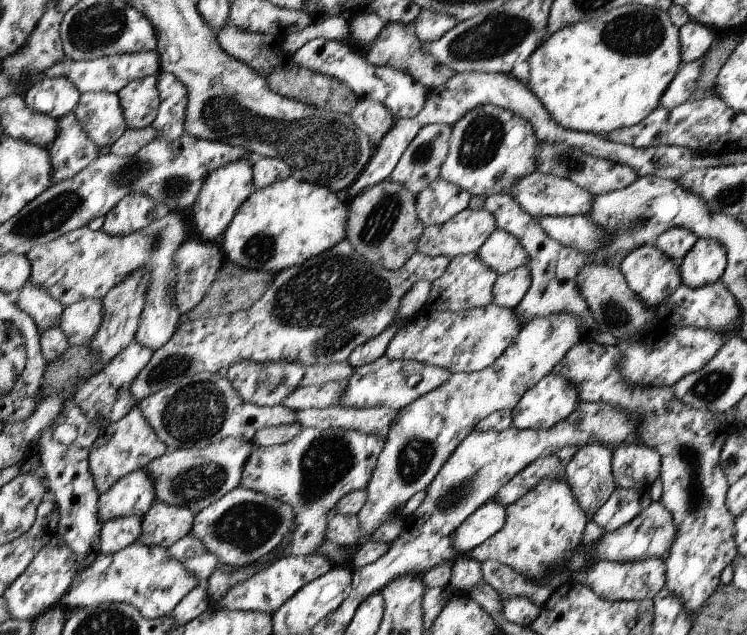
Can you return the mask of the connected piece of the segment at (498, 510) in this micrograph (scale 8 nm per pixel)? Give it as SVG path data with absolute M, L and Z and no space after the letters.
M498 501L483 504L454 531L453 542L459 554L468 556L473 548L481 545L504 526L507 519L506 506Z

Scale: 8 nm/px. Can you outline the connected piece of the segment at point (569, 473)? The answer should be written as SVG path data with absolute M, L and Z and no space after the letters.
M590 443L589 445L579 445L578 453L572 457L565 466L564 480L570 485L574 496L577 498L580 508L592 519L595 512L605 505L610 495L617 489L614 482L611 460L613 450L605 443Z

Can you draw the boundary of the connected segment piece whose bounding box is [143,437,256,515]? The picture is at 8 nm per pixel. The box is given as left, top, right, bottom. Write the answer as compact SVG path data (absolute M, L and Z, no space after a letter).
M226 437L224 441L203 449L174 449L150 461L144 468L156 480L157 500L174 507L186 508L195 515L202 509L220 501L226 493L240 484L246 459L256 448L253 443L238 437Z

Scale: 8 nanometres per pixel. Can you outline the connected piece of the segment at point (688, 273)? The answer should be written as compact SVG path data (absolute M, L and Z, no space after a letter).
M699 238L679 264L681 282L687 287L713 285L727 267L725 246L709 238Z

